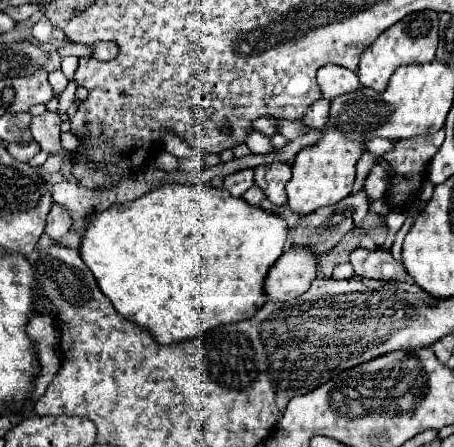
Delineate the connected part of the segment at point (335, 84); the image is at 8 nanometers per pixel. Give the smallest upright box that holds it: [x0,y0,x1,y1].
[317,64,361,100]

